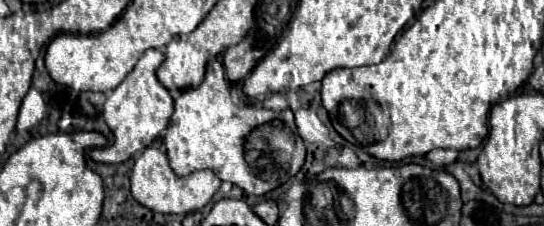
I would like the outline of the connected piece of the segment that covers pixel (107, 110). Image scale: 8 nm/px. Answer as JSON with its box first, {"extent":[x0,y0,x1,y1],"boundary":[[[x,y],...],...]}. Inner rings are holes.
{"extent":[90,50,174,164],"boundary":[[[146,50],[138,58],[134,70],[112,92],[108,92],[104,104],[104,118],[112,130],[114,139],[106,148],[94,148],[90,152],[92,160],[106,164],[122,164],[128,158],[132,158],[136,152],[142,152],[146,146],[150,146],[168,126],[170,116],[174,112],[174,100],[156,78],[156,70],[162,62],[164,62],[164,54],[160,50]]]}

